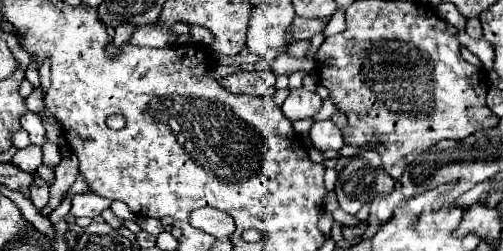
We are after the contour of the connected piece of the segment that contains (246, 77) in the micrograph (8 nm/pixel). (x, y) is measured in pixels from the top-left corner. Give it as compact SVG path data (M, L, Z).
M266 66L264 70L254 70L254 72L234 72L226 78L220 80L224 88L228 88L228 92L232 94L252 94L252 96L264 96L268 88L274 86L276 76L270 70L270 66Z

